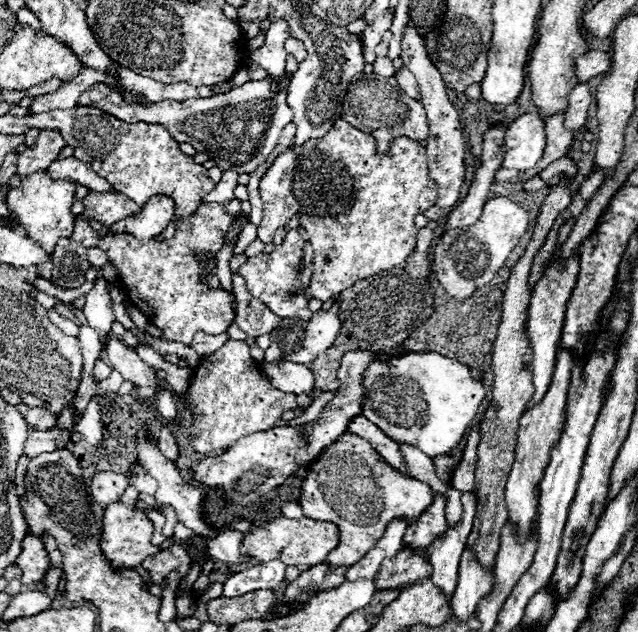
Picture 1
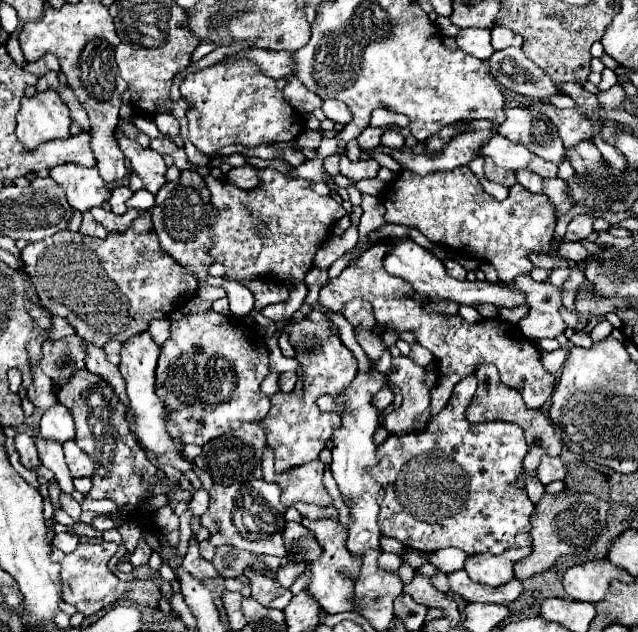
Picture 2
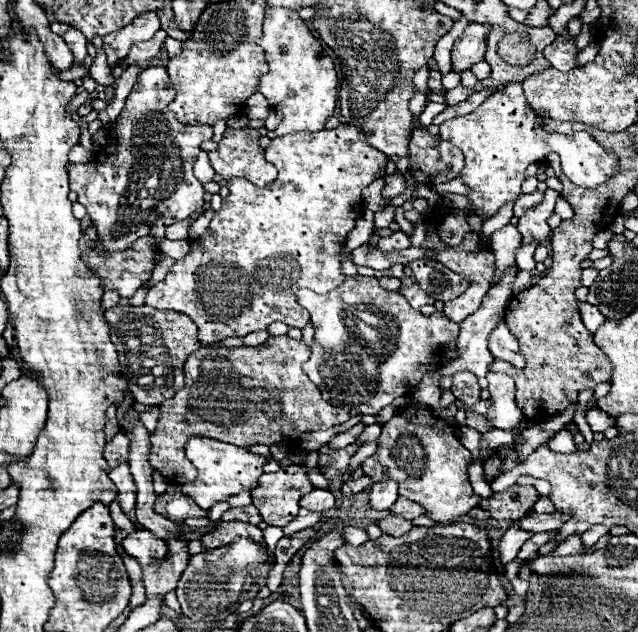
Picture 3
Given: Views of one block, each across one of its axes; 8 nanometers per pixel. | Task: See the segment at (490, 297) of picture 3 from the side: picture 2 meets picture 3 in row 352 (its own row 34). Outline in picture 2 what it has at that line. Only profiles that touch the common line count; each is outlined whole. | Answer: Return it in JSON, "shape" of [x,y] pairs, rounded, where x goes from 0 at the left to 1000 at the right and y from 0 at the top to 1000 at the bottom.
{"shape":[[[727,44],[715,57],[718,76],[734,82],[743,92],[765,95],[774,85],[774,76],[768,70],[768,47],[749,47],[749,44]]]}

